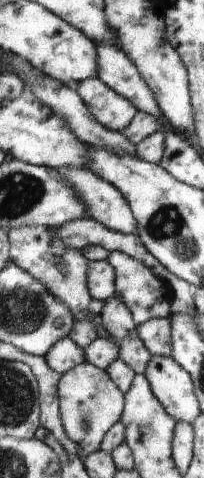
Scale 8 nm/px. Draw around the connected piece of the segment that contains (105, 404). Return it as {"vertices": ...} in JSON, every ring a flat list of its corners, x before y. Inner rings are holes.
{"vertices":[[86,361,61,375,58,384,59,412,64,431,79,447,80,459,102,449,103,437,122,417,126,395,107,370]]}

